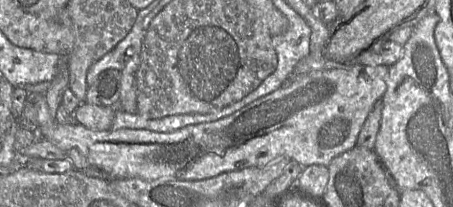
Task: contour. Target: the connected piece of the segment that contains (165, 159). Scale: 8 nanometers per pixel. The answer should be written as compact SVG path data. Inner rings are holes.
M356 61L343 63L334 68L323 69L311 71L309 73L291 76L289 81L287 81L282 87L273 91L272 93L265 95L245 107L241 108L237 112L221 118L217 121L200 123L194 125L188 125L178 130L172 132L156 132L148 129L130 129L122 128L118 130L105 130L105 131L94 131L86 128L85 126L78 123L77 125L71 124L60 124L57 122L56 118L52 118L49 112L49 108L44 95L30 95L32 97L32 102L35 104L37 111L38 129L37 137L41 139L46 139L49 142L56 145L58 148L63 150L69 150L72 148L77 149L81 154L83 154L90 164L100 170L106 172L113 178L118 179L129 179L129 178L141 178L145 180L156 180L156 179L174 179L174 180L203 180L207 178L212 178L218 176L221 173L228 171L236 171L249 167L262 167L271 162L274 162L276 158L290 158L295 160L302 167L307 167L309 165L323 165L329 166L333 158L342 153L353 149L357 145L357 138L367 119L368 114L373 109L377 101L380 101L387 89L387 77L388 77L389 67L385 65L363 65Z

